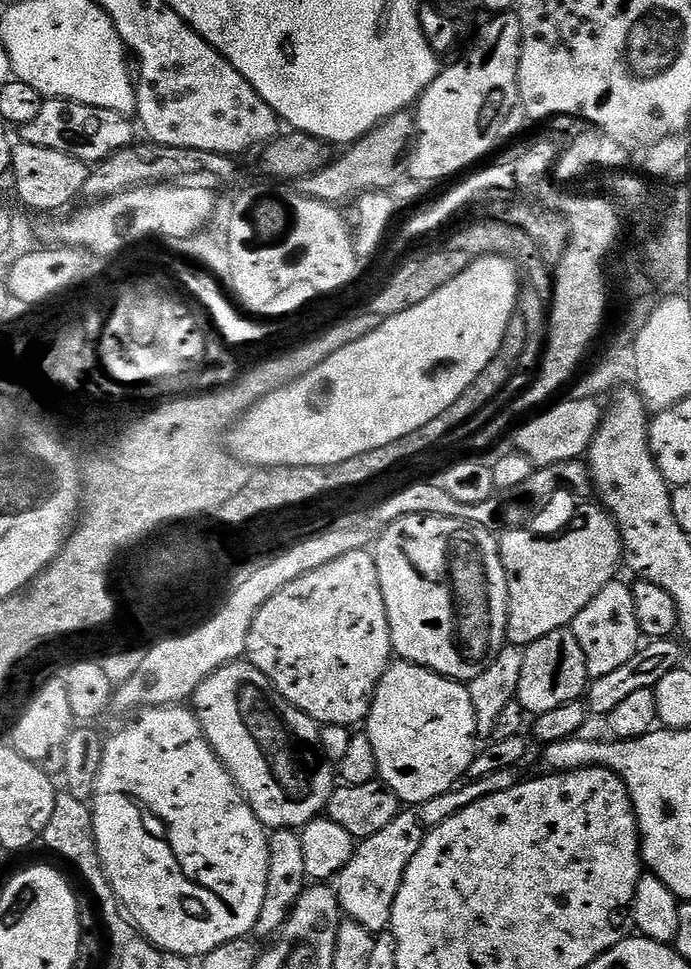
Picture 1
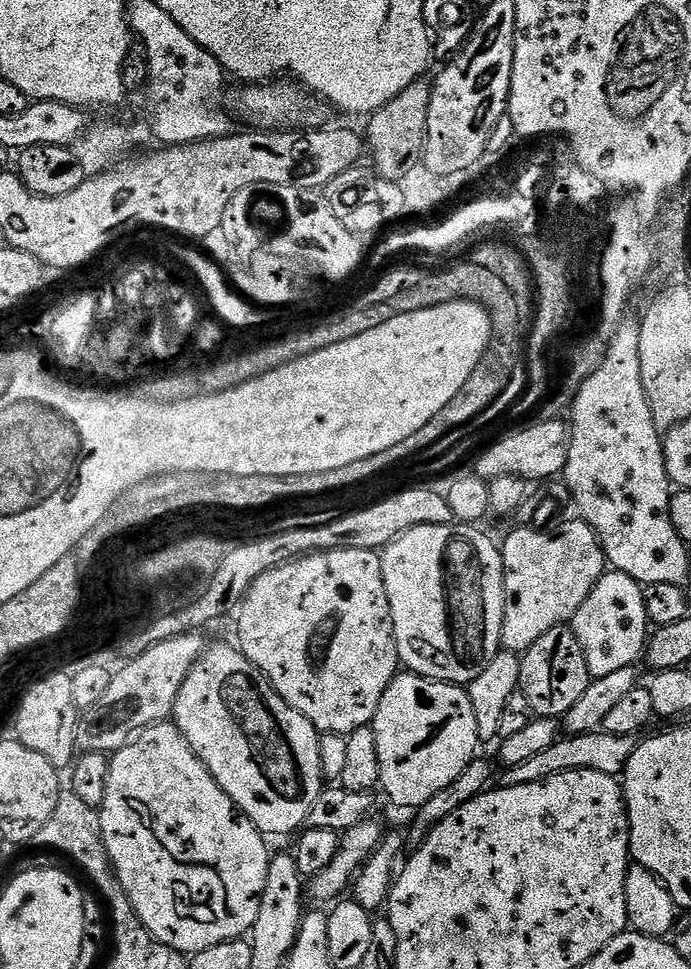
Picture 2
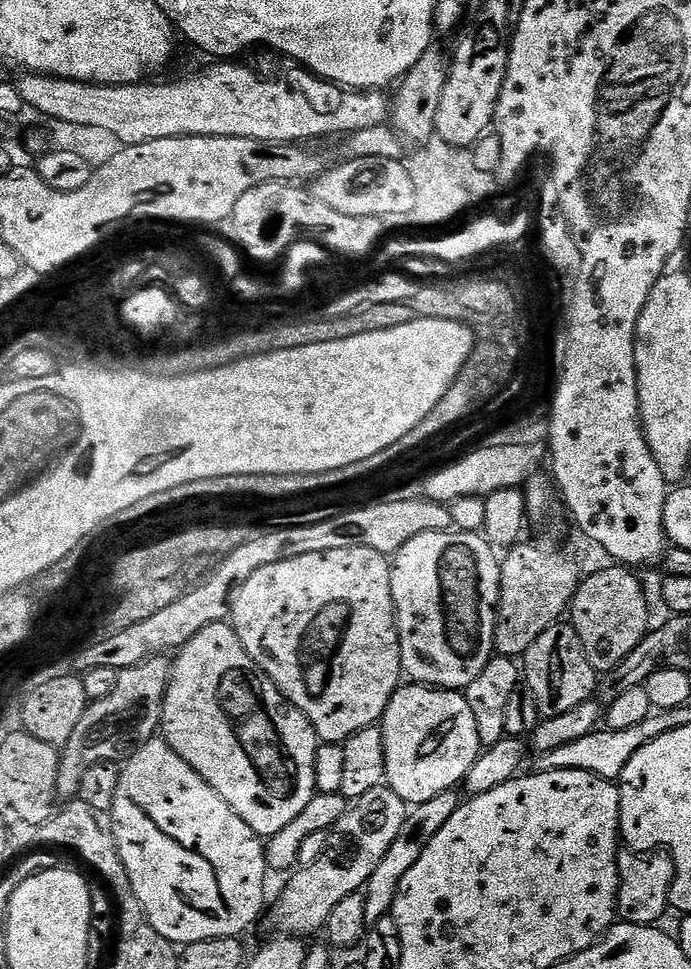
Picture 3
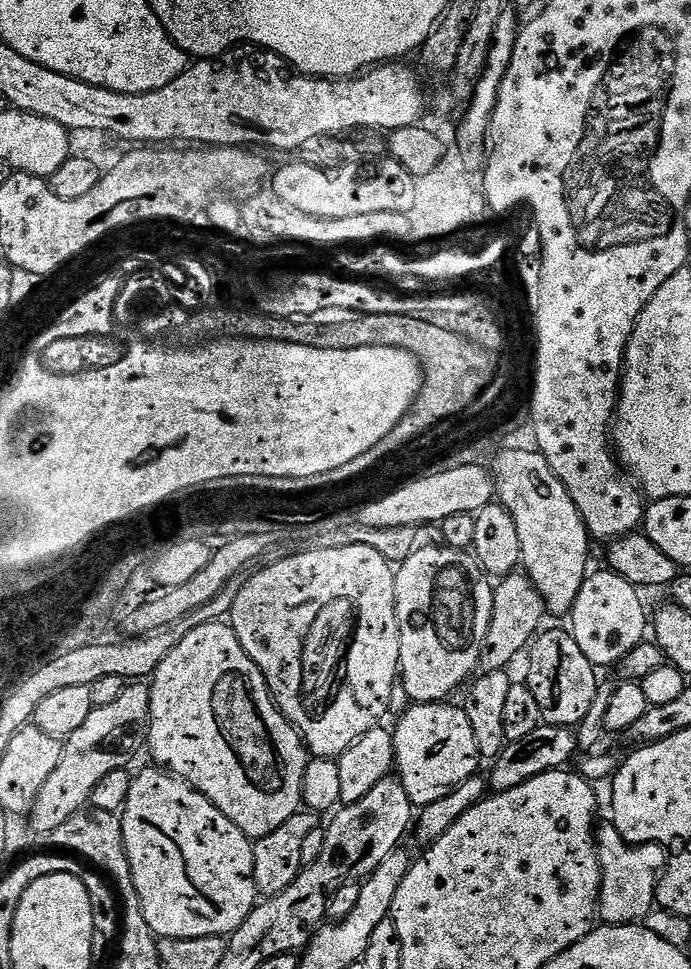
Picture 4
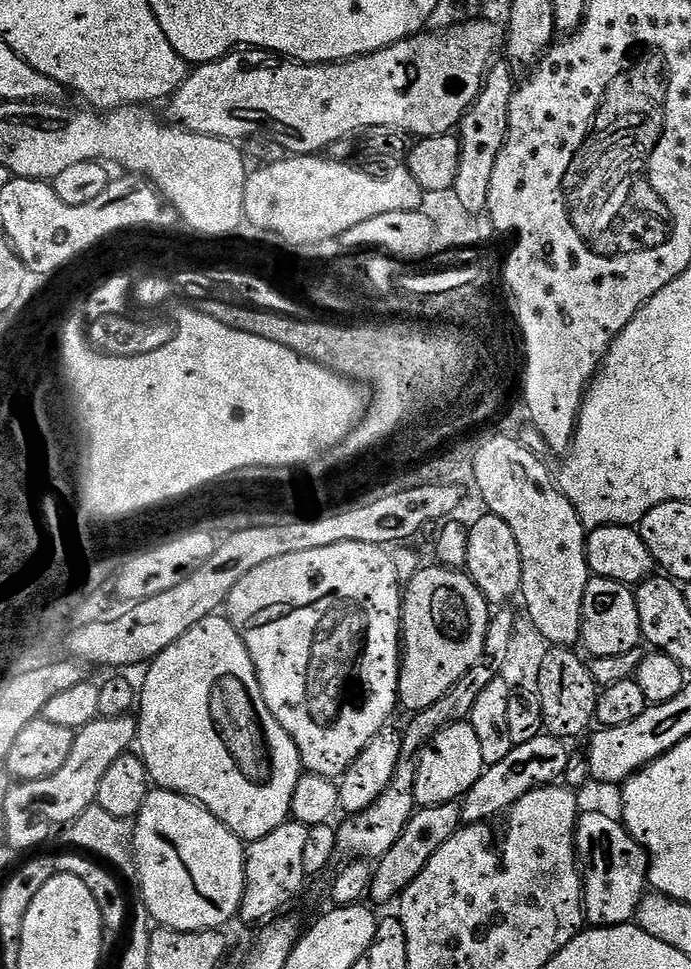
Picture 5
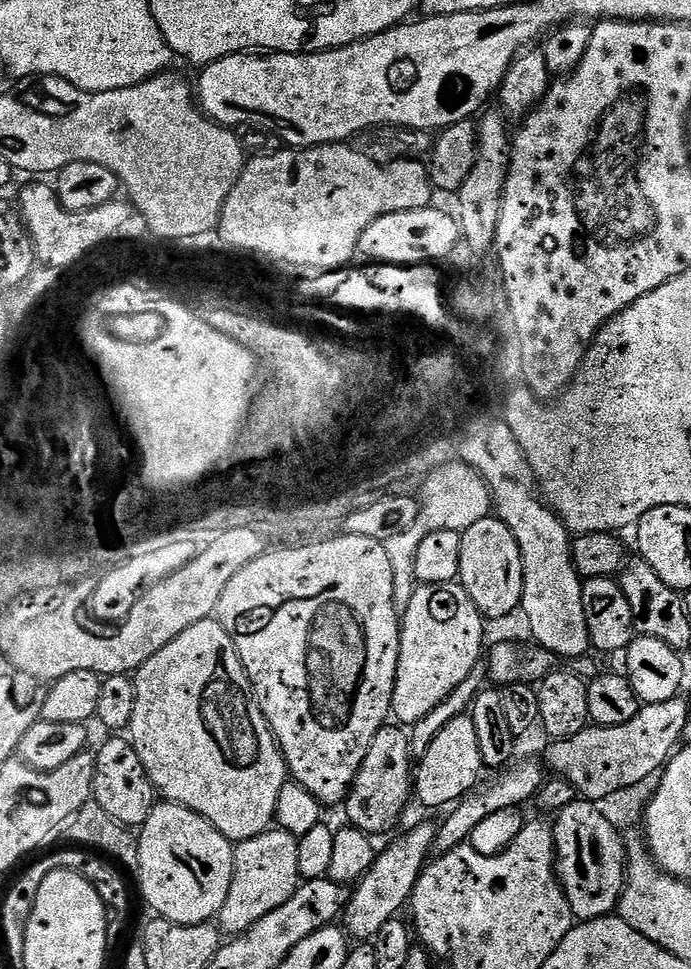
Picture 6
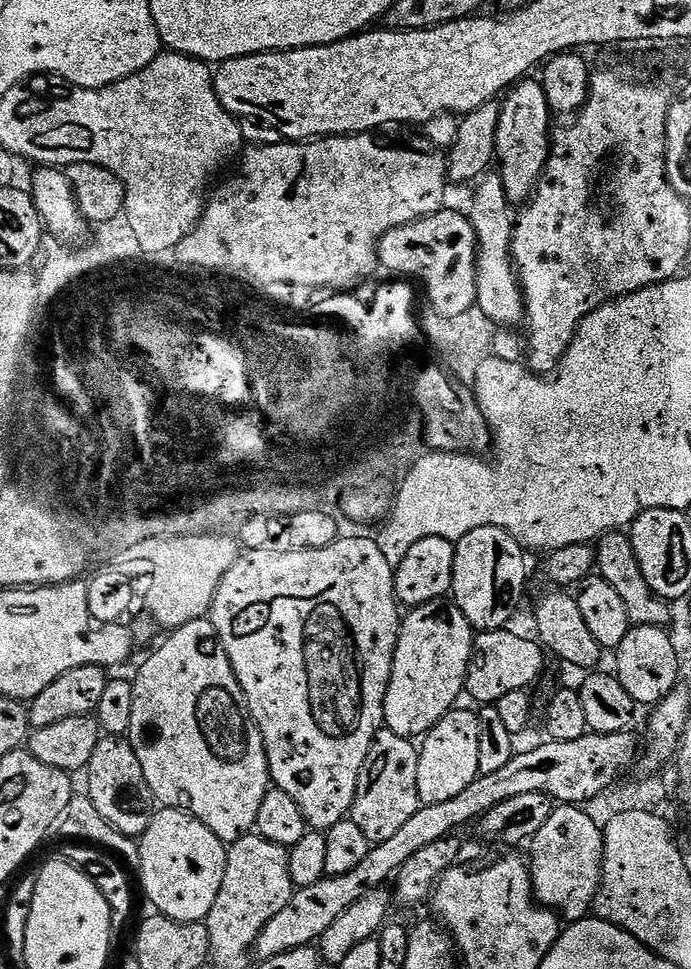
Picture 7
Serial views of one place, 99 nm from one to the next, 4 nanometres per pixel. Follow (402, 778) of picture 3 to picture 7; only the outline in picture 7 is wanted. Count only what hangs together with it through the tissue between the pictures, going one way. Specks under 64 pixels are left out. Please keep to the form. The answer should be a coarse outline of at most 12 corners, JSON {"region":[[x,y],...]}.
{"region":[[447,712],[419,745],[421,805],[458,798],[478,770],[478,715]]}

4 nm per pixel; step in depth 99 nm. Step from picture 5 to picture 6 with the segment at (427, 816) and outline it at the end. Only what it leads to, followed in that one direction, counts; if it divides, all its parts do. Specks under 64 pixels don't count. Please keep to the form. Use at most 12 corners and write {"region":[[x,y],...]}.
{"region":[[416,824],[377,855],[342,916],[353,941],[375,941],[411,901],[435,849]]}

